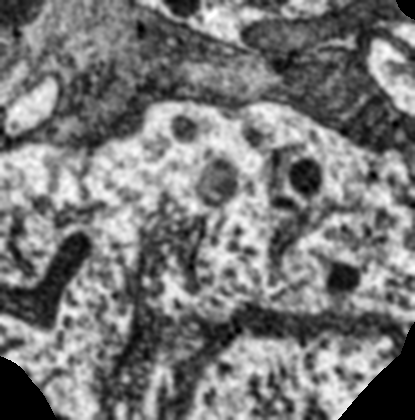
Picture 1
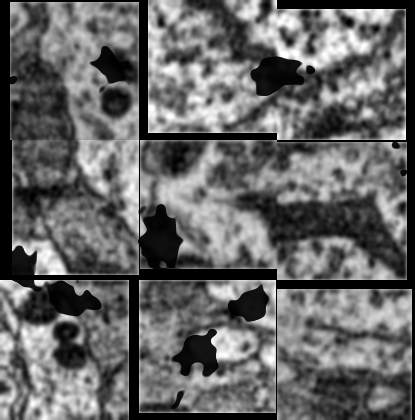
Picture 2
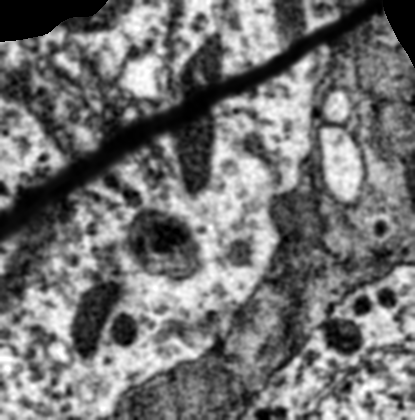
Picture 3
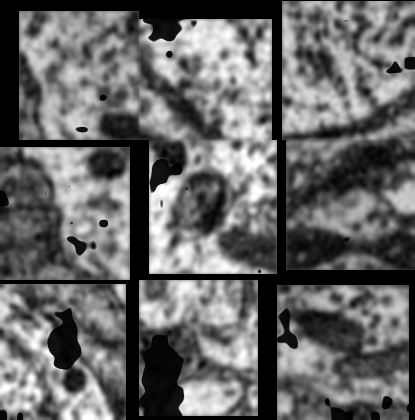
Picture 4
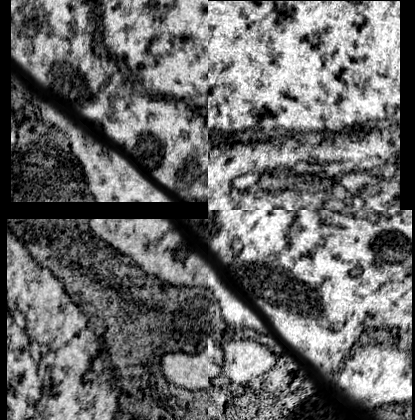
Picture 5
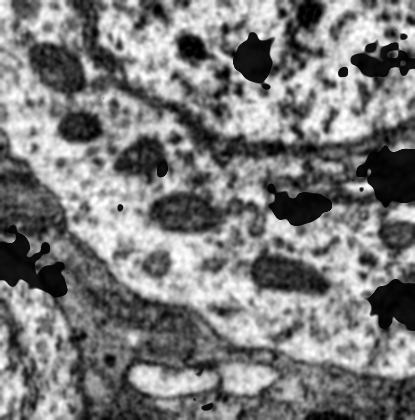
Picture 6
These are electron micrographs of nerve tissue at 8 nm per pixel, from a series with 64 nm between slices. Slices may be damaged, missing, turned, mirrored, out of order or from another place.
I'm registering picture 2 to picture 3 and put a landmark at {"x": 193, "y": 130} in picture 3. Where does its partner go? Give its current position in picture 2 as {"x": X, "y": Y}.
{"x": 273, "y": 208}

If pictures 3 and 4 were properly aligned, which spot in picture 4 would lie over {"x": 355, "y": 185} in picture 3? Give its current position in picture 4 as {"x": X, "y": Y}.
{"x": 187, "y": 408}

